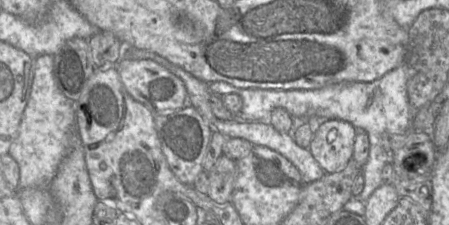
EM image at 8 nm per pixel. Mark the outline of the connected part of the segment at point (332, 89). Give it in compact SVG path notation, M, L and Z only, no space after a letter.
M405 64L398 66L373 82L352 82L326 86L315 90L268 90L237 88L225 82L209 84L210 92L219 97L237 94L242 99L242 108L237 119L242 121L267 121L275 108L285 109L296 121L310 118L319 120L338 119L351 123L357 130L365 131L370 141L369 157L362 168L364 189L357 197L366 202L382 183L382 170L390 162L392 152L389 137L408 131L414 114L407 95Z

